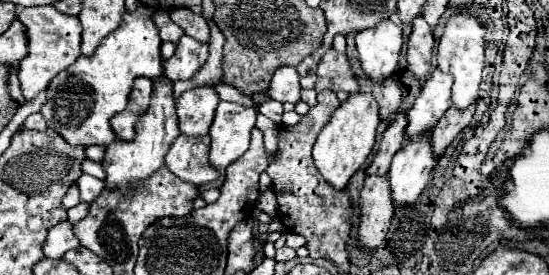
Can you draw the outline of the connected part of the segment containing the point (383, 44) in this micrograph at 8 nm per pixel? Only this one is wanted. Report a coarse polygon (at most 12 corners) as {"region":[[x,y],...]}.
{"region":[[390,19],[356,35],[362,71],[376,85],[394,73],[402,27]]}

